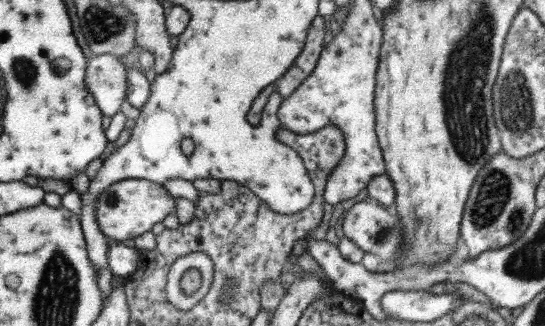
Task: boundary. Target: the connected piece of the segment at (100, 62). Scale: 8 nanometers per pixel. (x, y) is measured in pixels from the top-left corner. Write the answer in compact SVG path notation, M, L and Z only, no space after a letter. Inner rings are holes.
M112 54L92 55L86 61L85 89L92 95L101 115L117 114L126 96L125 74L127 70Z

